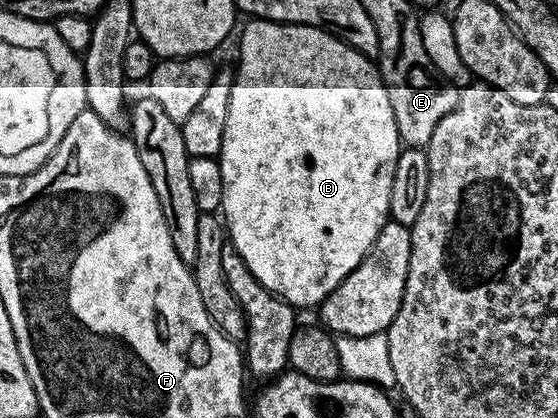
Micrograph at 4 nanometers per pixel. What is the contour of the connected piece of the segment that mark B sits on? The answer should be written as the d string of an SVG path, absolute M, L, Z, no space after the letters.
M250 18L247 23L247 26L242 30L242 39L238 42L238 66L236 65L232 96L228 100L228 120L224 120L224 144L222 145L221 154L217 157L220 164L220 176L224 176L224 196L222 197L220 214L224 219L224 229L228 235L229 242L234 245L236 252L240 252L240 256L244 260L244 264L248 264L252 276L256 276L256 280L260 280L260 284L264 284L264 288L268 288L273 294L281 294L286 299L287 304L295 308L301 308L301 306L314 306L314 308L318 308L321 307L323 300L366 259L366 253L372 248L372 244L376 240L380 228L390 218L392 180L394 179L400 153L400 139L398 137L398 129L396 128L396 116L392 112L392 104L388 100L386 85L383 84L382 75L376 69L375 63L373 66L370 63L373 61L367 55L361 54L359 50L352 48L349 44L342 41L341 38L337 38L335 34L331 34L329 30L323 30L320 26L298 26L294 22L269 22L267 18Z

